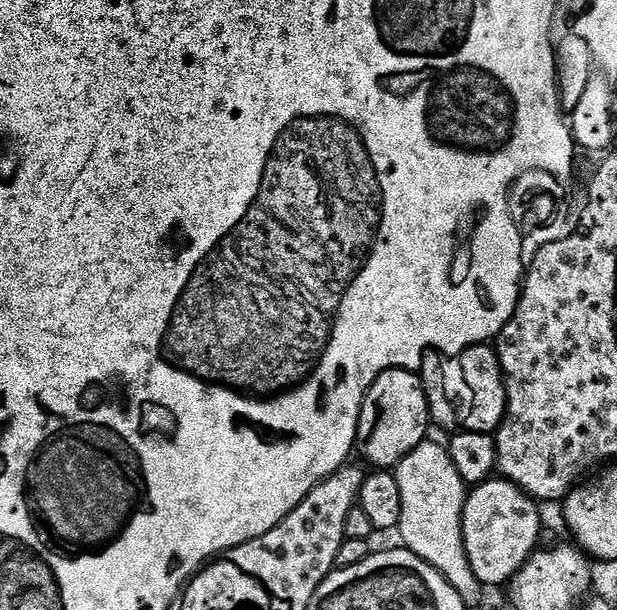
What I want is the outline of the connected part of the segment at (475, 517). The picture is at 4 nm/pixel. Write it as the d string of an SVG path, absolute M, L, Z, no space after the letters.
M490 477L484 483L478 483L468 492L461 518L461 536L465 542L467 561L475 577L486 588L508 584L517 574L530 555L538 550L541 539L541 515L537 512L538 504L533 496L526 495L521 488L504 477Z

